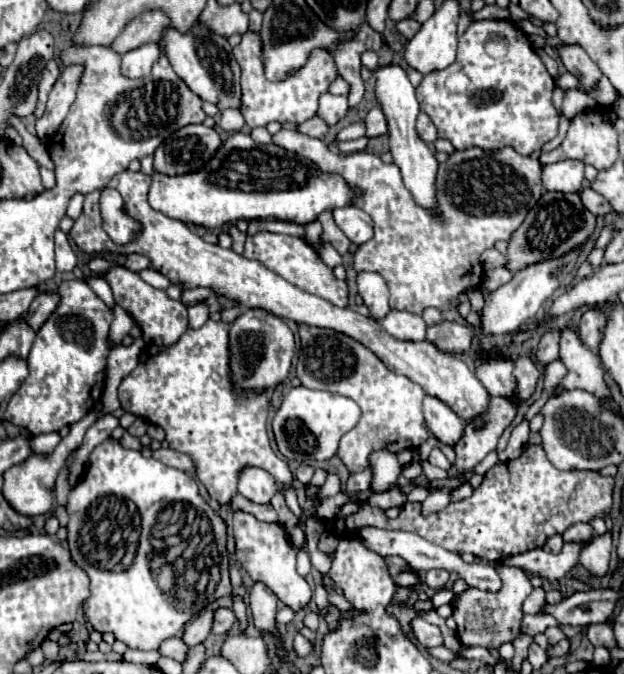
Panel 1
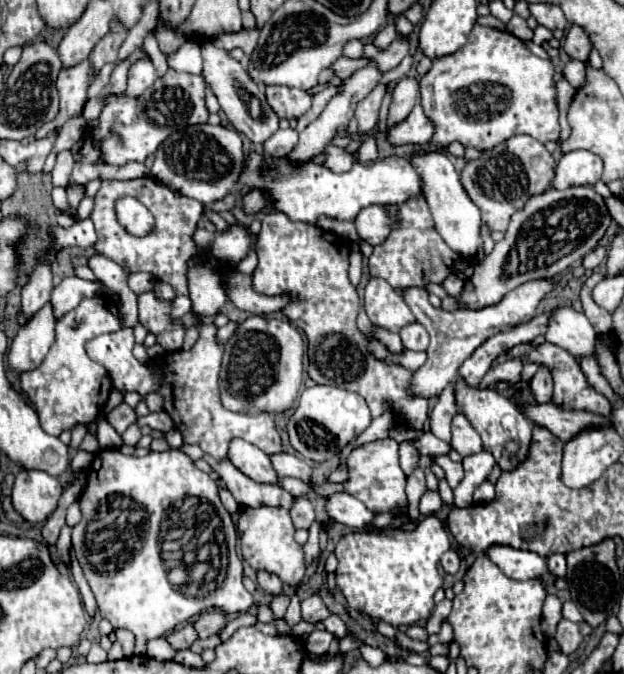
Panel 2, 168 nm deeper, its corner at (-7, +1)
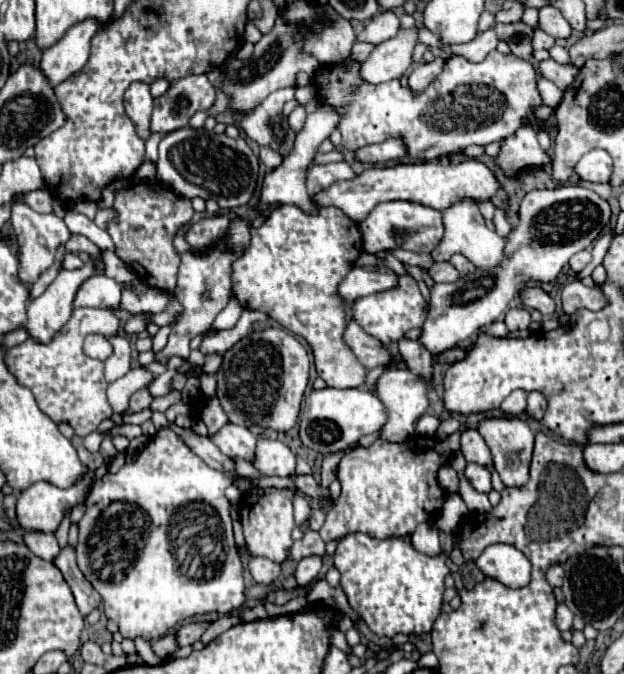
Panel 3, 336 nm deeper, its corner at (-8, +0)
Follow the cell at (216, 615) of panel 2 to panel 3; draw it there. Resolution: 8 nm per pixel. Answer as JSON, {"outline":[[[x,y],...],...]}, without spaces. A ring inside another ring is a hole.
{"outline":[[[206,621],[186,623],[186,625],[182,625],[182,627],[174,633],[174,637],[176,637],[176,641],[178,641],[180,647],[184,647],[184,645],[192,645],[194,641],[198,641],[198,639],[202,637],[202,633],[206,631],[206,627],[208,627]]]}

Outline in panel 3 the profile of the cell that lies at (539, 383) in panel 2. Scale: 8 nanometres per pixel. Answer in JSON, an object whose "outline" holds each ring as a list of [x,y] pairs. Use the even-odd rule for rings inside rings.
{"outline":[[[538,391],[528,393],[528,409],[526,409],[526,413],[528,413],[532,419],[540,421],[542,415],[544,415],[544,411],[546,411],[546,399],[544,399],[544,395],[540,395]]]}

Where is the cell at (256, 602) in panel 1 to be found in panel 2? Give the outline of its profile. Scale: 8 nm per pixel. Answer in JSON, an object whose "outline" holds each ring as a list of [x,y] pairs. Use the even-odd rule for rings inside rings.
{"outline":[[[257,572],[257,582],[265,594],[271,594],[271,596],[283,594],[283,582],[279,578],[275,578],[275,574]]]}

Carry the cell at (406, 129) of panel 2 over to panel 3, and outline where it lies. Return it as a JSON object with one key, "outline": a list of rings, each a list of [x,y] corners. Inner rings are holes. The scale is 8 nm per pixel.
{"outline":[[[386,139],[386,141],[382,141],[382,143],[356,149],[354,155],[356,155],[356,159],[358,159],[360,163],[384,165],[384,163],[388,163],[388,161],[394,161],[394,159],[406,155],[406,147],[404,147],[404,143],[400,143],[400,139]]]}

